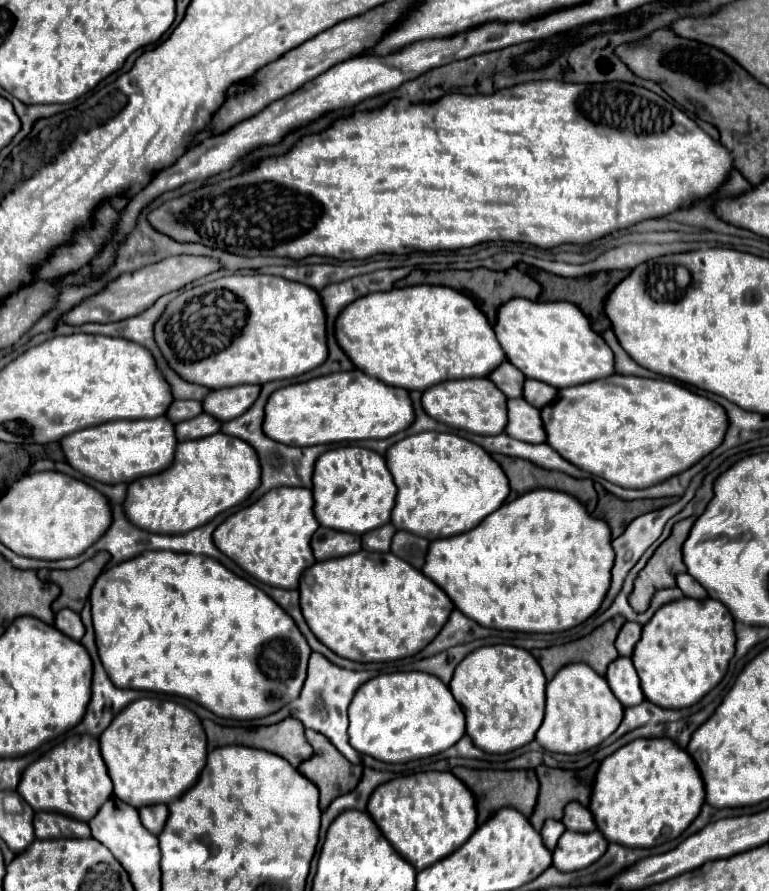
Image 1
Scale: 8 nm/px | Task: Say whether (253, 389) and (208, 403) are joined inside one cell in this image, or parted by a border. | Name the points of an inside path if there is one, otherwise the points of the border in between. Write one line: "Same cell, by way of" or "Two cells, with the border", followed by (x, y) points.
Same cell, by way of (242, 390)

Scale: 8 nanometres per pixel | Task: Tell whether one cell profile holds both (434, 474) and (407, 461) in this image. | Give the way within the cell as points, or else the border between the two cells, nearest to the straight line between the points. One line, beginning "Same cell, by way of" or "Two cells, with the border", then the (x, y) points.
Same cell, by way of (417, 459)

